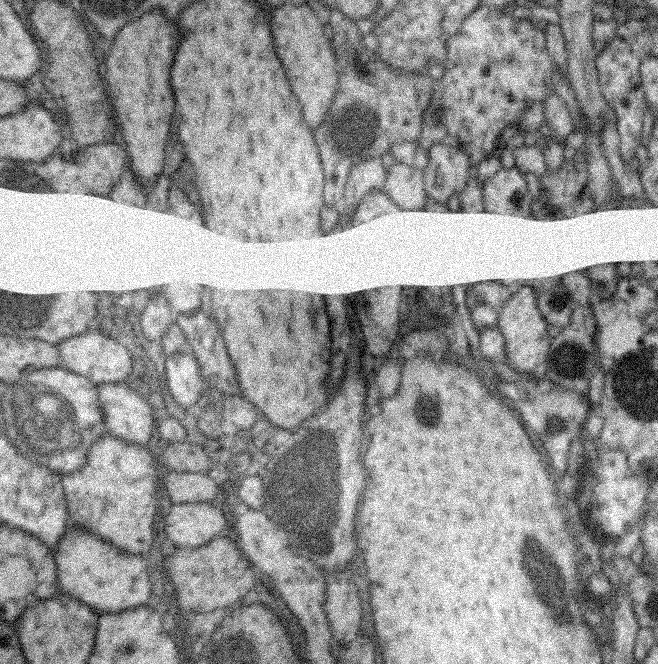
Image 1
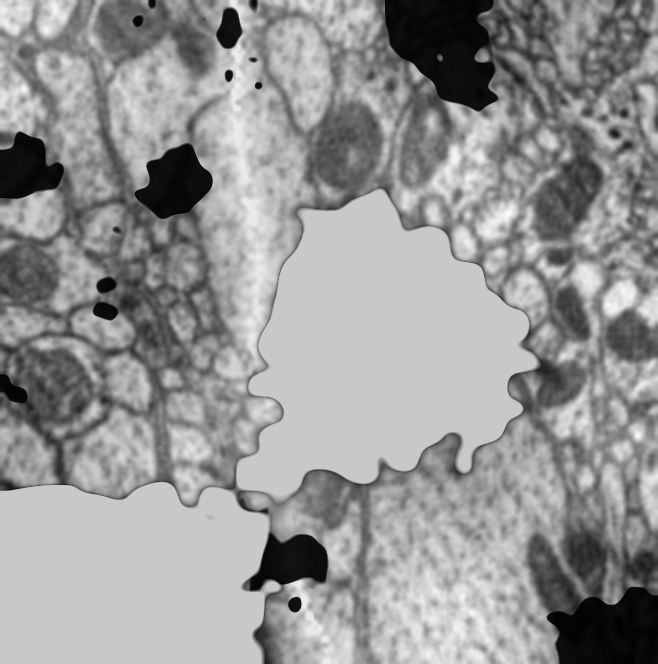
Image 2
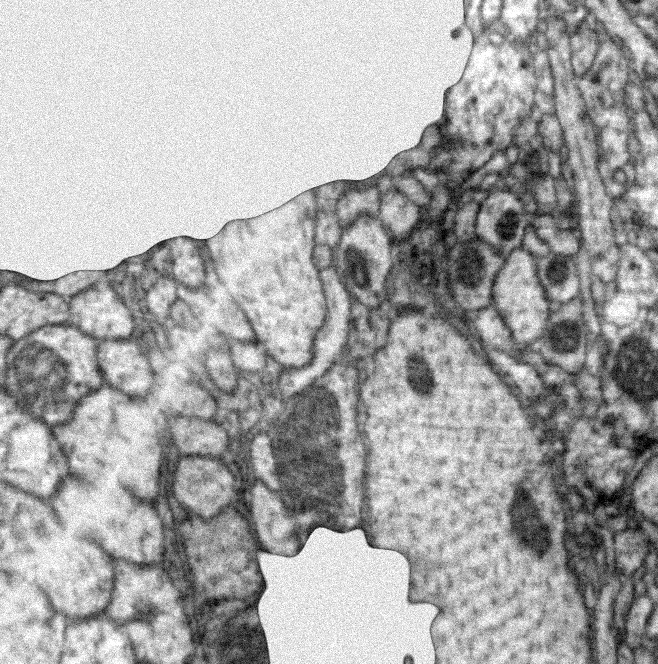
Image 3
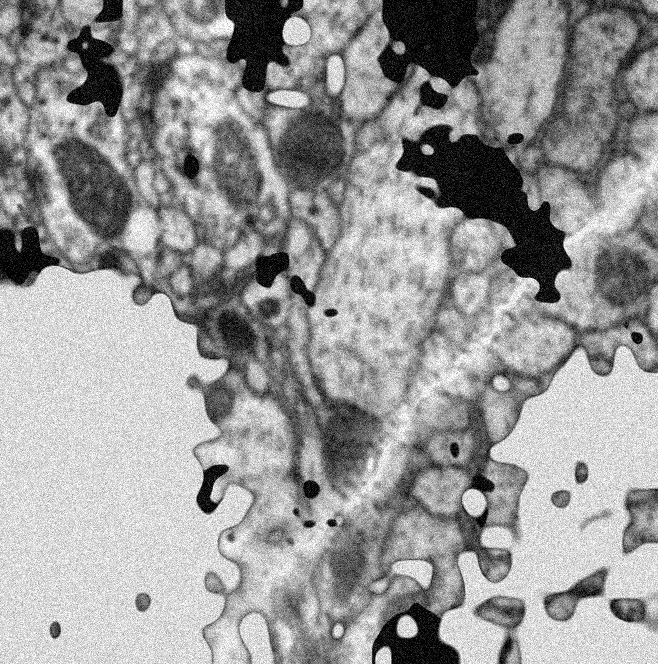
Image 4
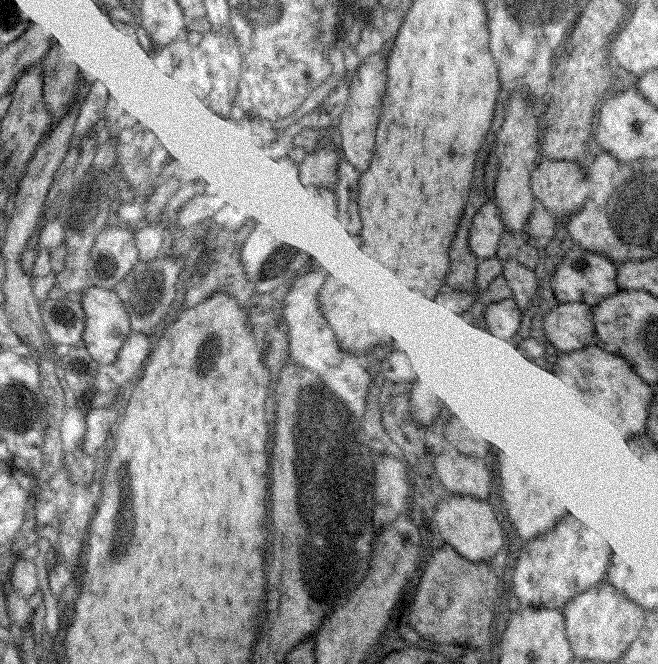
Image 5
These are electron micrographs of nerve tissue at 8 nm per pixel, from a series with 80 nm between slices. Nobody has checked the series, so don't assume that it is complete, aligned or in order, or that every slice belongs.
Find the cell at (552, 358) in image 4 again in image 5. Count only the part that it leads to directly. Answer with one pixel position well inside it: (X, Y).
(586, 275)

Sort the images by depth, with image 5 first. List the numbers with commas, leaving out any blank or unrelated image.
5, 3, 1, 2, 4

